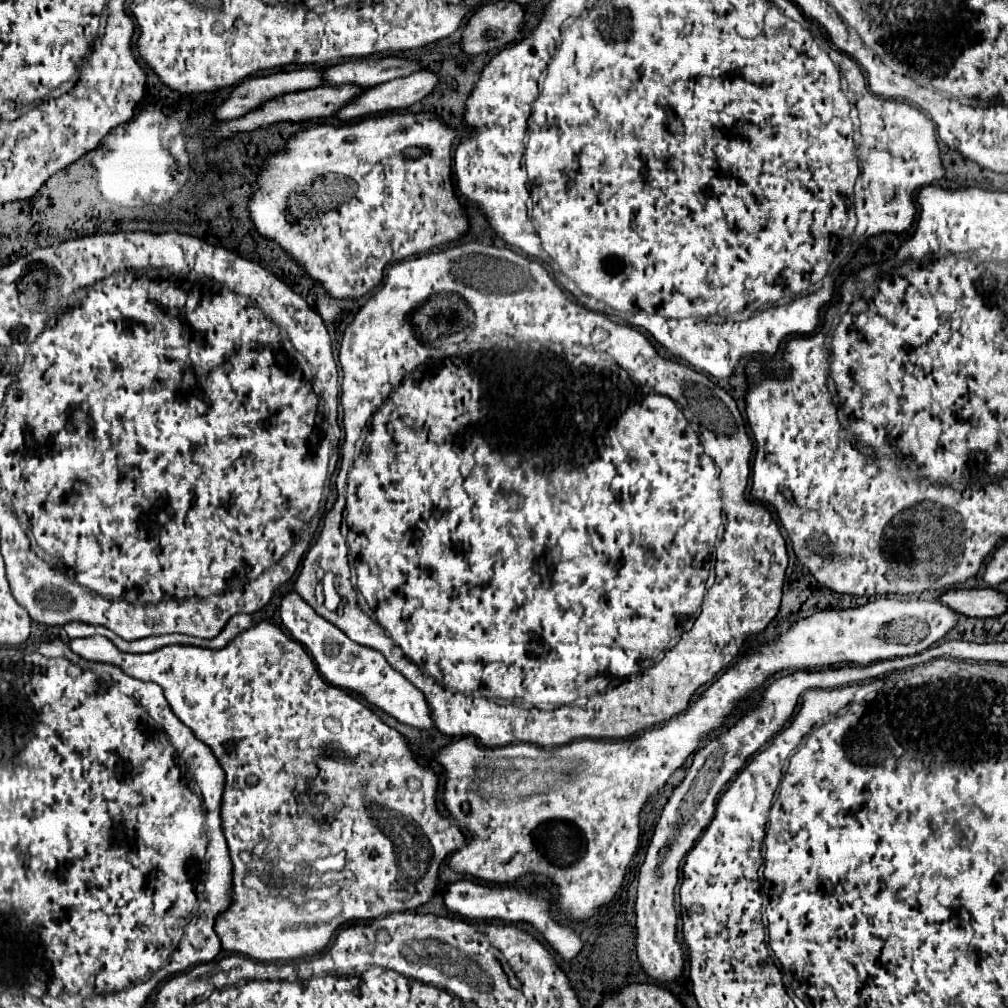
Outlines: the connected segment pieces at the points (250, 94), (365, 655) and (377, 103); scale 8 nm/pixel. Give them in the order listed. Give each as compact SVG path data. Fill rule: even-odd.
M302 68L244 80L232 90L230 98L216 110L216 116L220 120L234 120L260 108L260 104L274 100L276 96L324 86L322 74L324 70L318 68Z
M290 592L282 600L280 618L282 618L282 624L286 626L286 630L290 632L290 636L308 648L320 674L330 684L362 694L370 704L388 712L402 724L410 724L414 728L424 728L424 730L436 728L436 724L432 720L432 710L426 702L426 696L414 684L410 684L410 680L402 678L402 674L398 670L394 670L380 652L356 644L338 626L334 626L332 622L328 622L326 618L316 614L314 608L308 602L304 602L298 592Z
M420 70L420 72L414 72L412 76L390 80L386 84L378 84L366 90L362 96L348 102L336 116L340 120L352 120L352 118L378 114L378 112L402 110L432 94L438 82L440 82L438 74L430 70Z

